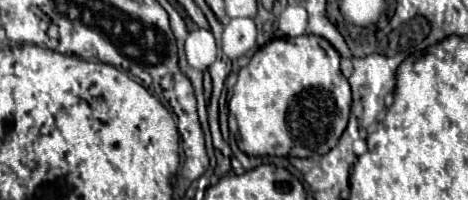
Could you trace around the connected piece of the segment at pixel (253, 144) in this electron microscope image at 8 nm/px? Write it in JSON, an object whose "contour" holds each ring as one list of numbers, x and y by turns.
{"contour":[[303,34,299,38,275,38,259,48,247,66,237,74,237,84,228,101,228,125,237,146,247,156,297,156,315,158,333,150,347,128,351,90,347,78,339,70,339,52,321,36]]}

